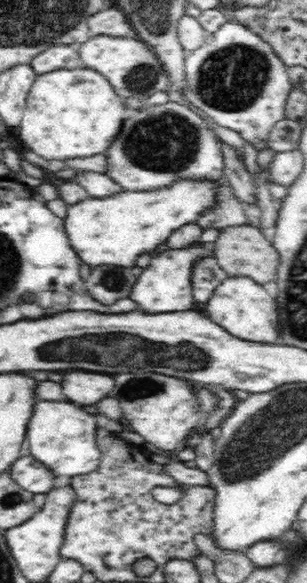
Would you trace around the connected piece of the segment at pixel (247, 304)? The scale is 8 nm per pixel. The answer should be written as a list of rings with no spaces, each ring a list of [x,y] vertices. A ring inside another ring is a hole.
[[[227,276],[215,288],[205,304],[205,312],[215,324],[241,338],[257,343],[279,344],[279,312],[275,298],[250,276]]]

